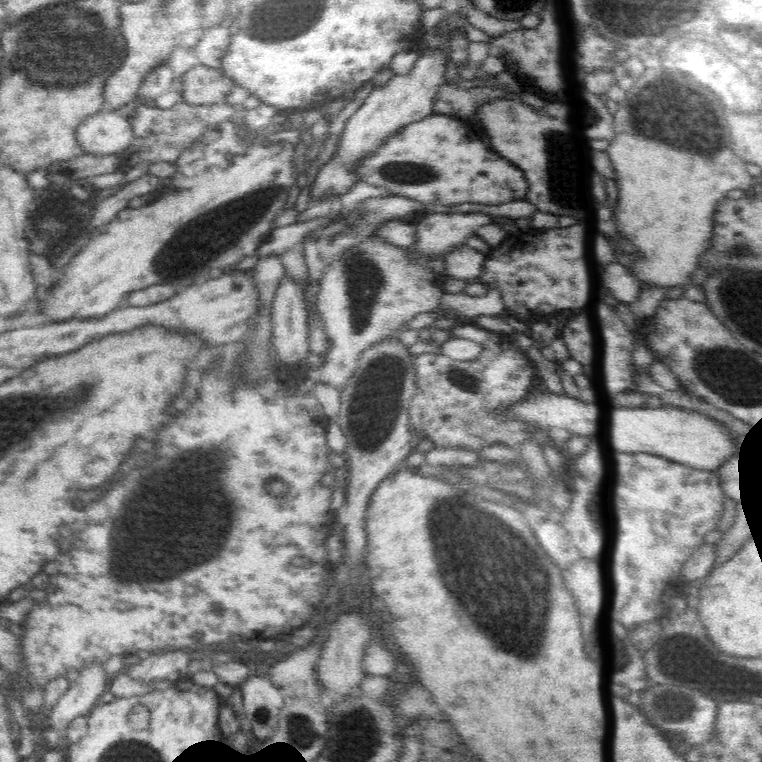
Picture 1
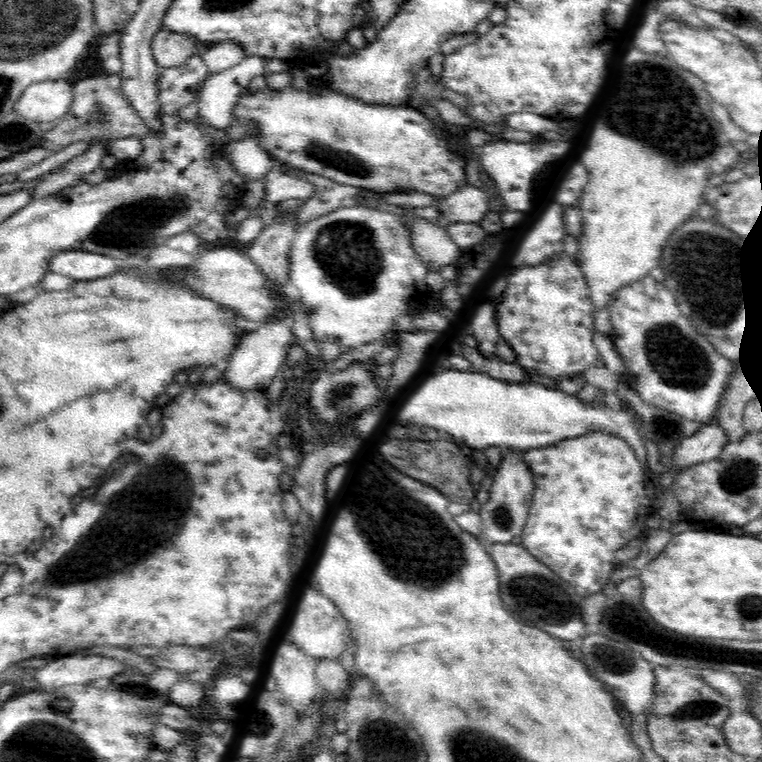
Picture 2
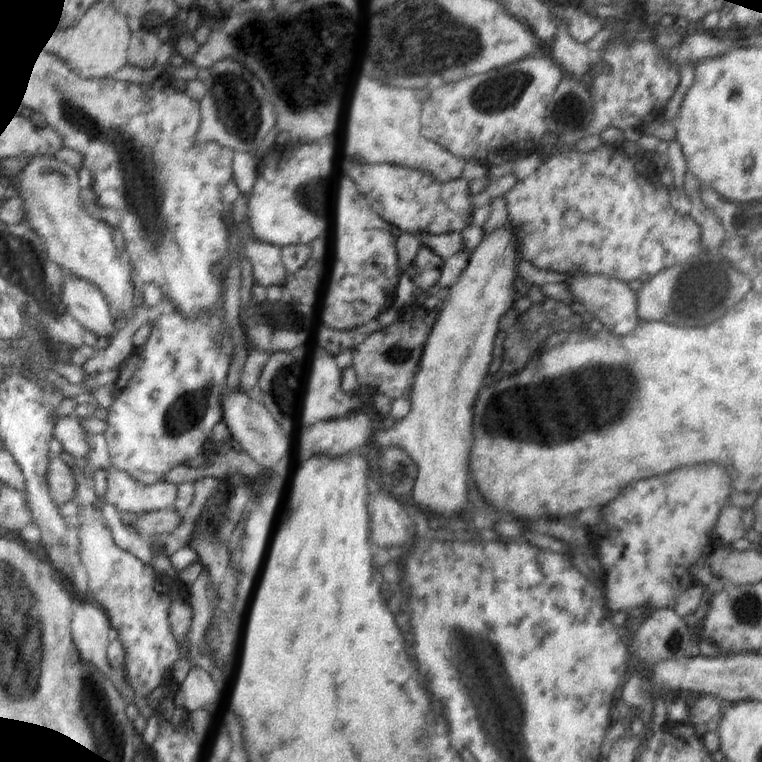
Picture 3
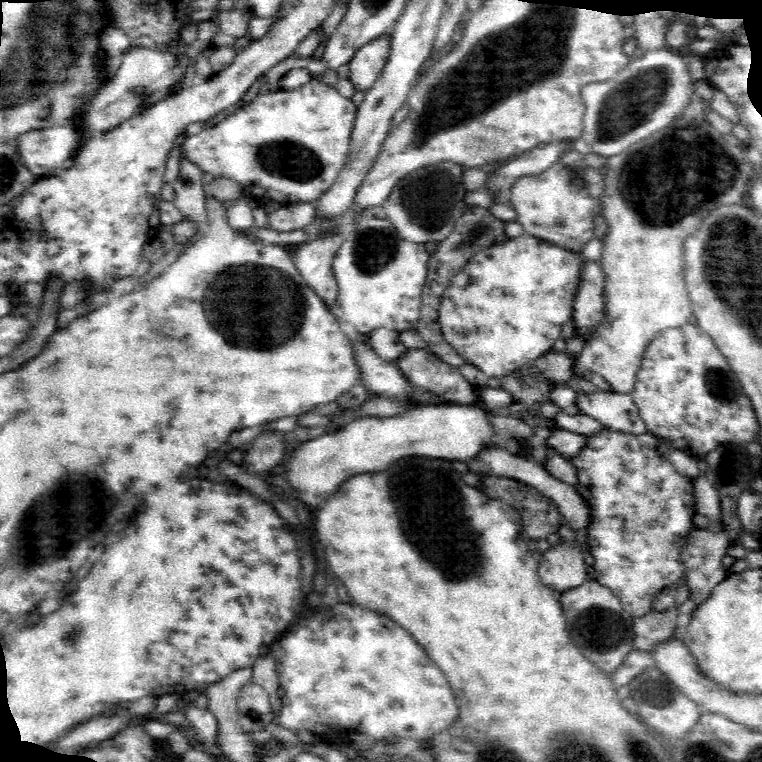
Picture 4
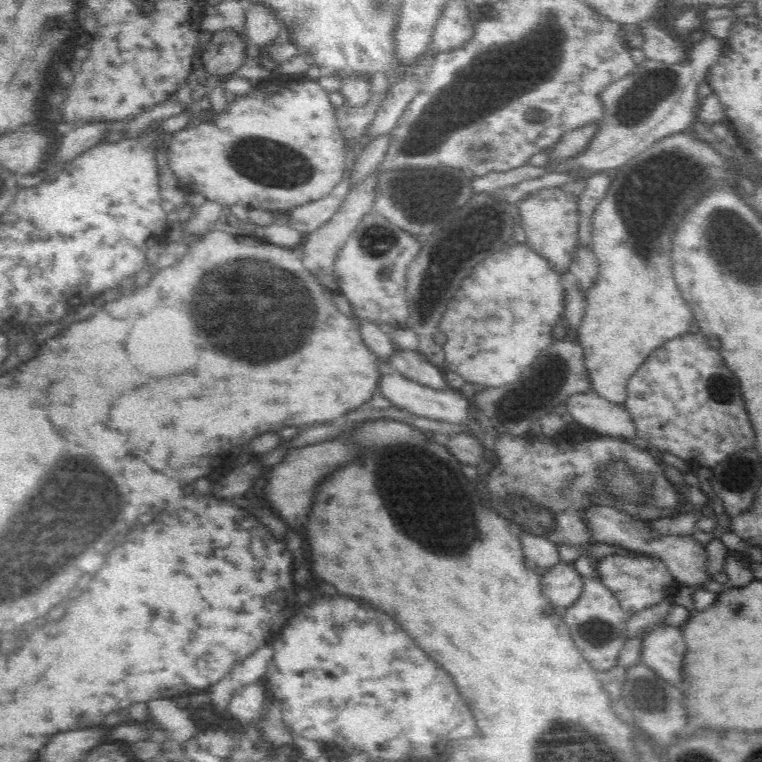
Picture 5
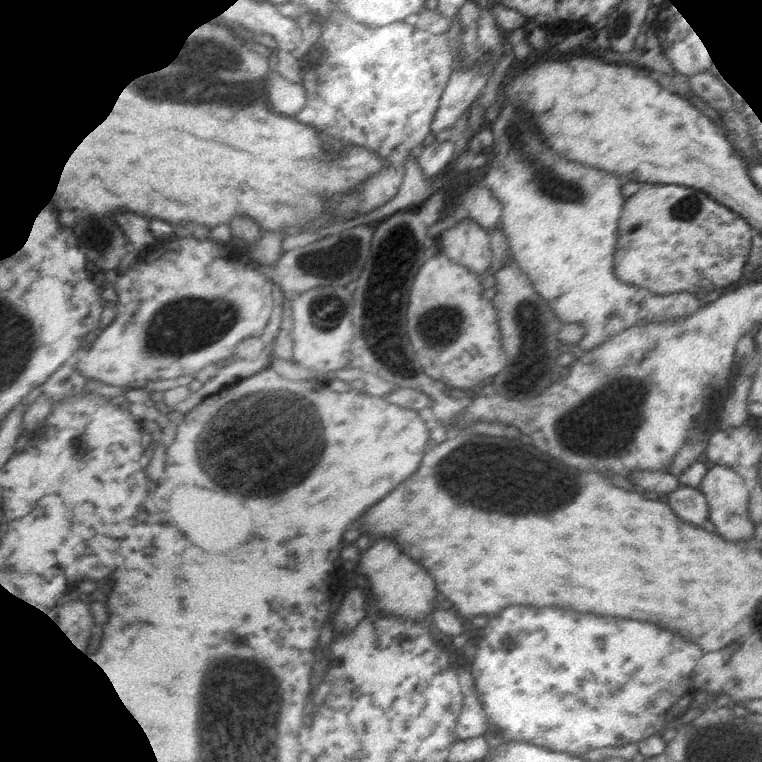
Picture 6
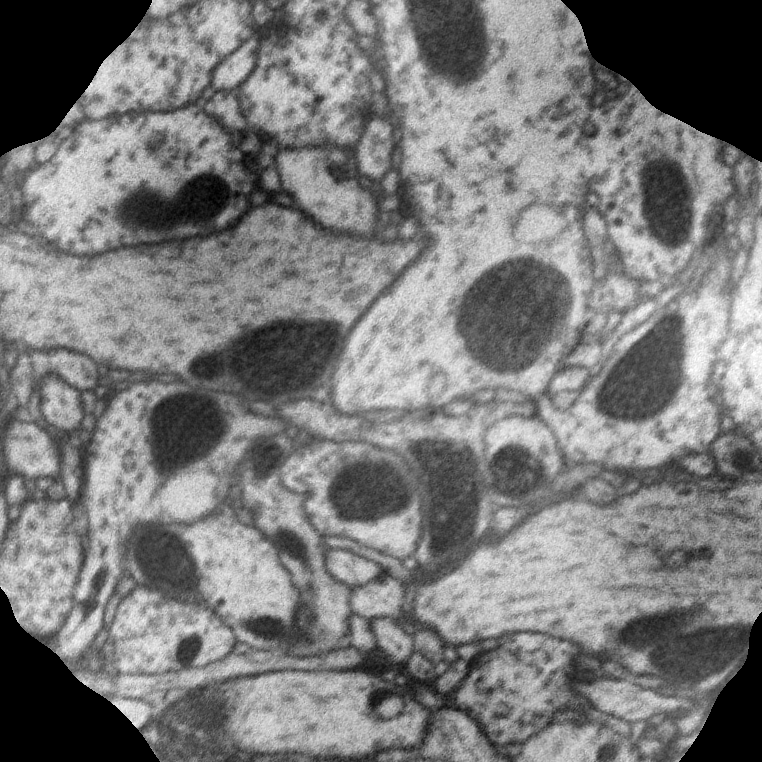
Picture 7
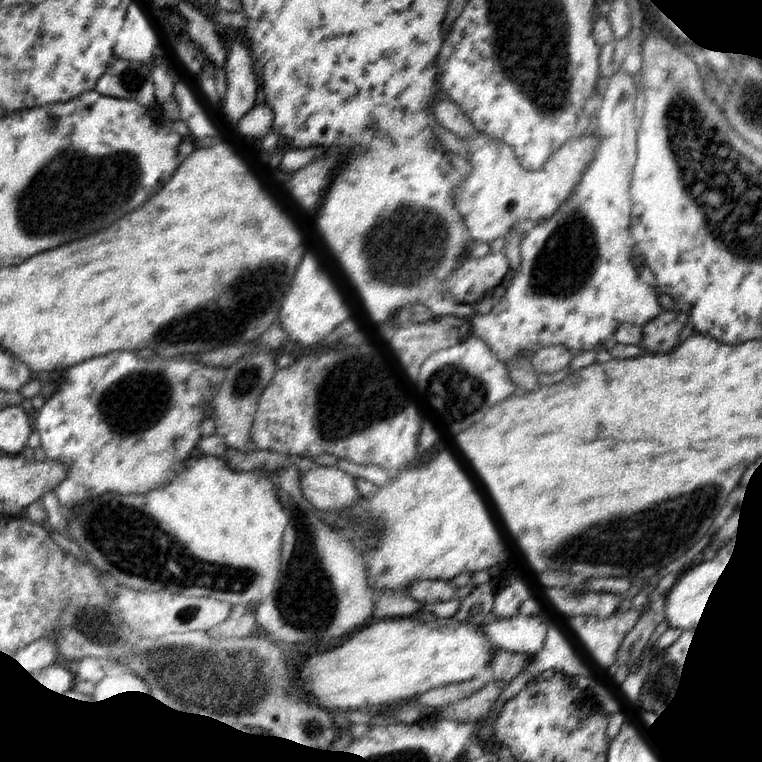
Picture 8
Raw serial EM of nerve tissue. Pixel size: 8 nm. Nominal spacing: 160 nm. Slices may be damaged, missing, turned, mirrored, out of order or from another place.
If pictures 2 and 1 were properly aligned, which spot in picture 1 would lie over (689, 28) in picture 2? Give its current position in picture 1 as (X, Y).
(692, 52)

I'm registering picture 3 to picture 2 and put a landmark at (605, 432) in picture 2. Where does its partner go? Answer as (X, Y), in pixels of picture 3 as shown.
(538, 172)

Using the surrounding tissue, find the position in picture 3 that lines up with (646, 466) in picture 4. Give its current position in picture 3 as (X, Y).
(556, 194)

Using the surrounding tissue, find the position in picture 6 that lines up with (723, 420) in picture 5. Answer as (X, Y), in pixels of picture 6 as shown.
(706, 230)

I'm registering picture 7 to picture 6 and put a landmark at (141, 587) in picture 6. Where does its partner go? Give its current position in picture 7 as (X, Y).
(576, 128)

